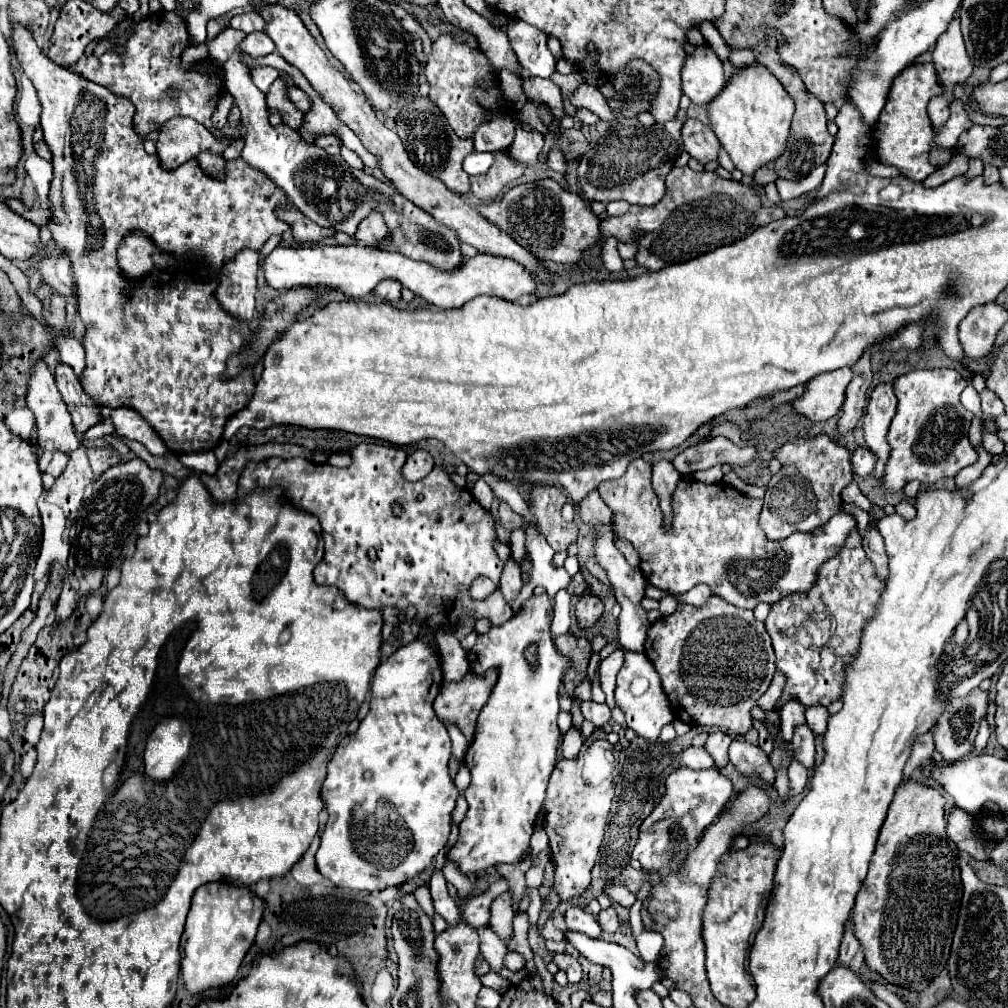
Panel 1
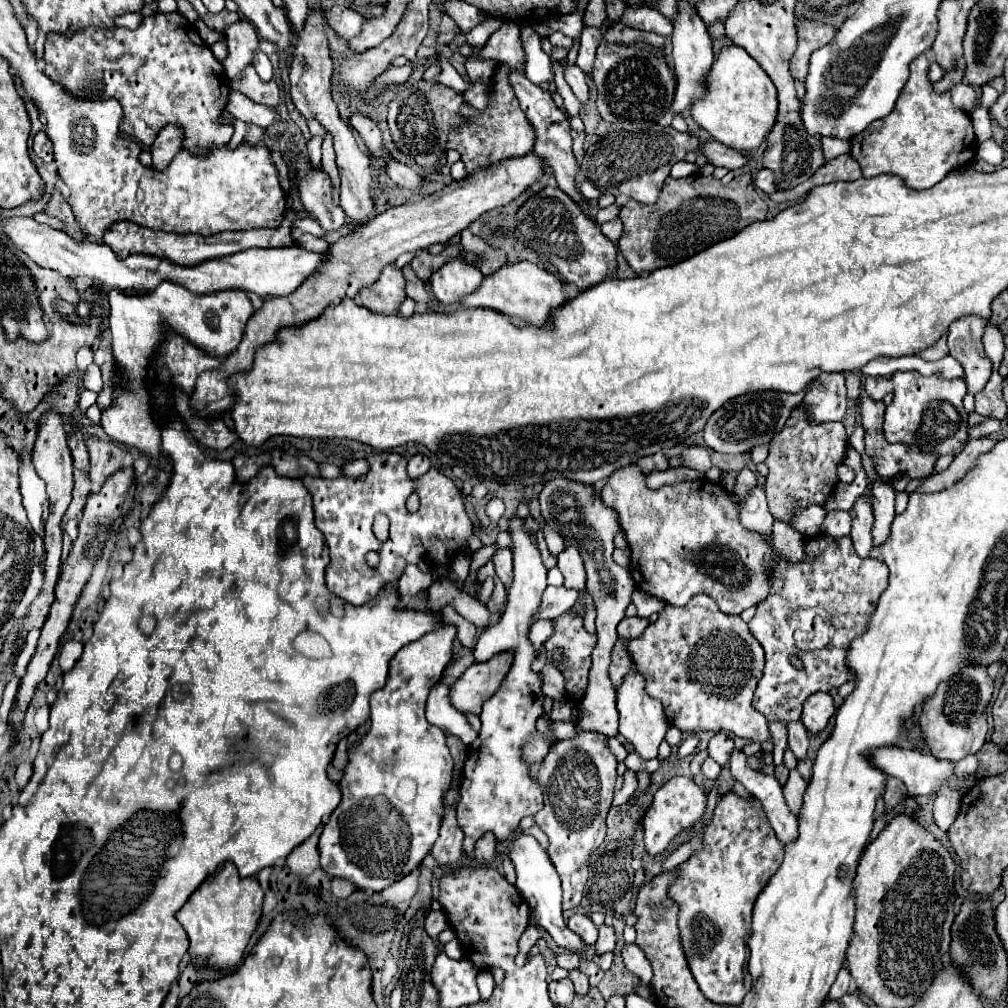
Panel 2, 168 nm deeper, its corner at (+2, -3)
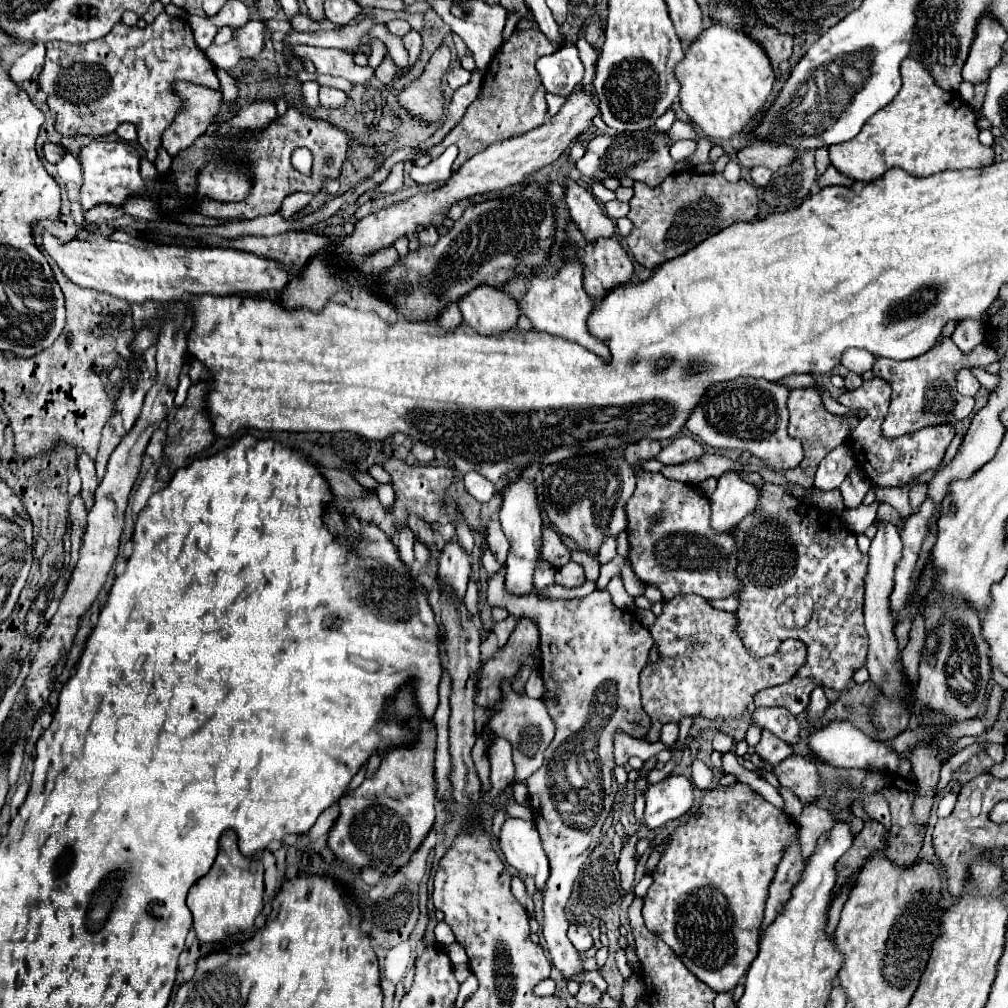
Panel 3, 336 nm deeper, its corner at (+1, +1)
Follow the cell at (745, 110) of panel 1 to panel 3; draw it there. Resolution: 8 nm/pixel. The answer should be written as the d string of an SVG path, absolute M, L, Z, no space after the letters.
M720 23L710 25L700 33L686 49L684 49L684 59L676 65L676 81L680 83L680 107L682 111L690 117L694 125L702 129L706 137L712 139L730 139L744 131L744 127L758 119L764 111L764 105L768 101L768 95L774 87L774 69L770 65L770 59L764 51L764 47L750 39L750 35L744 29L732 29Z

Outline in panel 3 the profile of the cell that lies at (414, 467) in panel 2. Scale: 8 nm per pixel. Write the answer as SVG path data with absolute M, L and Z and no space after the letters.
M414 443L412 445L412 455L422 463L422 465L428 465L432 459L434 459L434 449L424 445L424 443Z

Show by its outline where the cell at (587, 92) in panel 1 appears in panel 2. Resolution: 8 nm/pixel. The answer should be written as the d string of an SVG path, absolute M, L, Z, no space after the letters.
M561 59L563 69L565 69L565 81L571 85L575 97L585 105L589 101L589 85L585 73L577 65L567 65L567 59Z

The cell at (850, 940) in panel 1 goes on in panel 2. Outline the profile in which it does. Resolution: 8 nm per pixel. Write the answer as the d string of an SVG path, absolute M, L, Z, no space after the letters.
M843 963L843 967L841 967L841 971L839 971L839 975L837 975L837 979L835 979L835 983L833 983L831 991L829 991L829 999L843 997L847 993L847 989L849 989L849 981L851 981L851 973L847 971L847 965Z

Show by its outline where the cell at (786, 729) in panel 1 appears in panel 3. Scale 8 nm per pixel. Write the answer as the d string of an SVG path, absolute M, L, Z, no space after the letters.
M762 731L762 739L754 751L762 761L766 761L770 765L778 765L780 761L784 761L786 757L792 755L792 747L788 743L784 743L782 739L778 739L776 735L772 735L770 731Z

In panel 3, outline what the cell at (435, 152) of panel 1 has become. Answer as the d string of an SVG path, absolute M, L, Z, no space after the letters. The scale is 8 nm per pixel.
M440 45L430 63L426 65L422 77L414 81L400 93L400 103L416 117L426 119L428 123L438 121L444 115L444 97L440 91L440 79L448 71L450 49L448 45Z

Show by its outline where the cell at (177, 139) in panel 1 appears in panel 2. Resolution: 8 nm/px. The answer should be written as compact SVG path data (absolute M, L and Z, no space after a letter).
M167 125L159 131L155 143L151 145L153 169L163 171L169 167L173 157L183 149L183 127Z

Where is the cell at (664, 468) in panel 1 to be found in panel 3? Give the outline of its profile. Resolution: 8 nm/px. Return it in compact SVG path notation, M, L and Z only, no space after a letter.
M640 439L640 443L632 443L624 449L624 455L628 459L630 465L646 461L646 459L654 459L658 455L658 451L662 449L660 441L652 441L652 439Z

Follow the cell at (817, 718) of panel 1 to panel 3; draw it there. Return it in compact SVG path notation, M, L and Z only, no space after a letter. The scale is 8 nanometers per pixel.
M816 687L816 689L812 691L812 695L810 695L808 715L810 715L812 719L820 719L822 713L826 711L826 707L828 707L828 699L826 699L826 695L824 695L824 689L822 689L822 687Z

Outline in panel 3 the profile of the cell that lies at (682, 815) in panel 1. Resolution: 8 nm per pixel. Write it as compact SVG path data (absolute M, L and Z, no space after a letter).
M670 775L646 791L644 823L650 829L662 827L672 819L682 817L694 803L694 787L684 775Z

